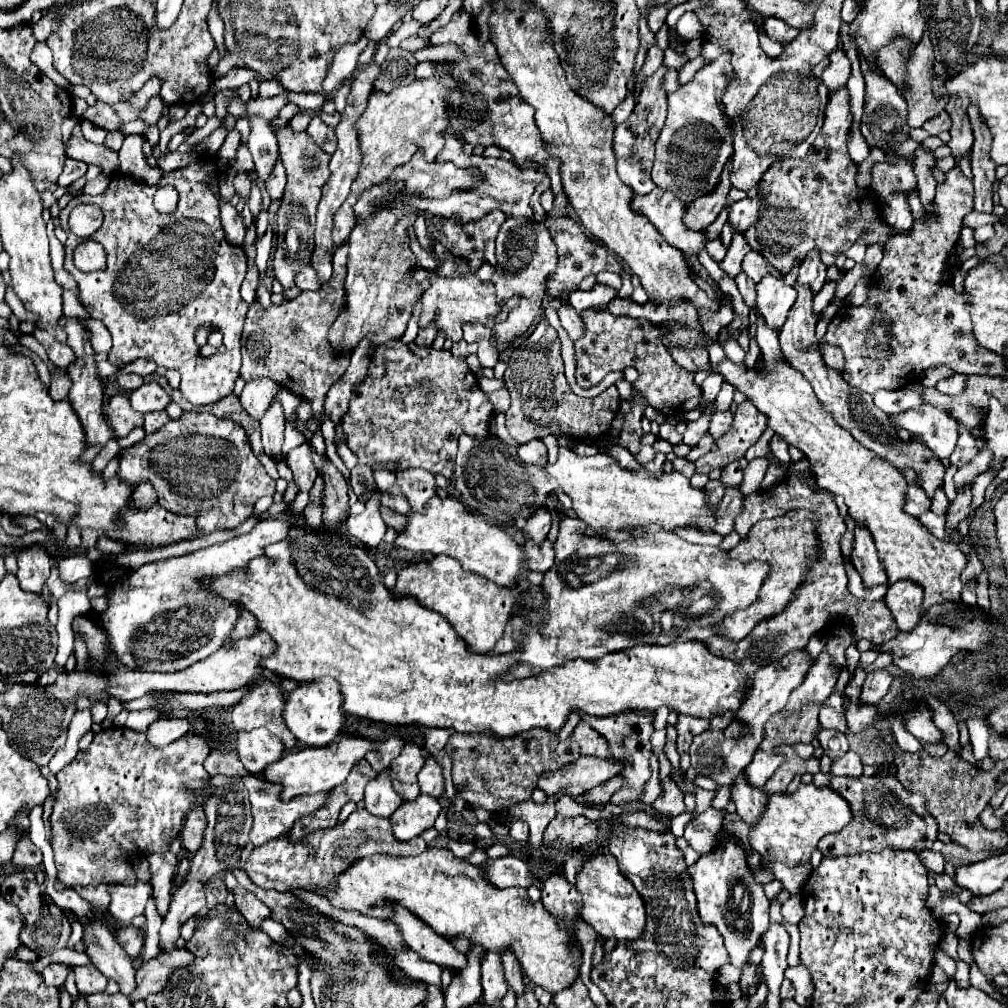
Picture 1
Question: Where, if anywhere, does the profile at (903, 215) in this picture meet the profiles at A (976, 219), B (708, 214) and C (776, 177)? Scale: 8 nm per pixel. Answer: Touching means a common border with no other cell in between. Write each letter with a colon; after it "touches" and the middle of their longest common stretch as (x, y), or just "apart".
A: apart
B: apart
C: touches (881, 215)

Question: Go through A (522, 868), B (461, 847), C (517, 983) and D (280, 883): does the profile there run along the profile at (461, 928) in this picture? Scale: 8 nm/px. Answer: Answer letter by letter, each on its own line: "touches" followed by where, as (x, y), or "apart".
A: touches (497, 887)
B: touches (453, 853)
C: touches (517, 960)
D: touches (368, 856)

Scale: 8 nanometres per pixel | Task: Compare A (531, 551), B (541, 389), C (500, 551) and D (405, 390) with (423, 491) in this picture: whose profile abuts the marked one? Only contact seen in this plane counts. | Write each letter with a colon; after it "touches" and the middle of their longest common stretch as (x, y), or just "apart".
A: apart
B: apart
C: touches (424, 506)
D: touches (416, 467)

